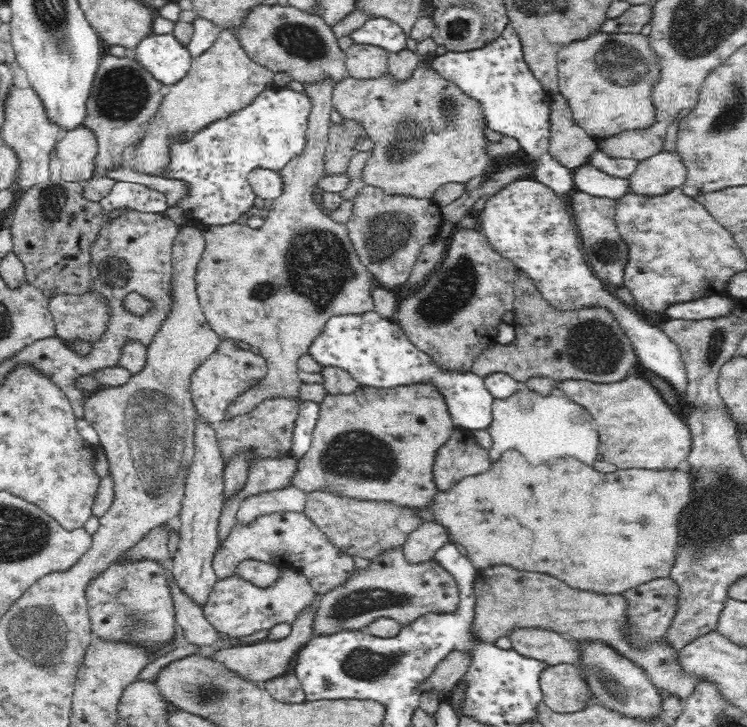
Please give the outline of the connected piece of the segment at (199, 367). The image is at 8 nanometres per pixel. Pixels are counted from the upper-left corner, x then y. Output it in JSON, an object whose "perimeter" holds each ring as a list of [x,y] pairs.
{"perimeter":[[[218,337],[215,349],[191,370],[189,376],[189,389],[197,414],[215,425],[221,423],[225,406],[246,392],[247,382],[252,377],[264,378],[267,372],[268,361],[260,353],[243,350],[234,339]]]}

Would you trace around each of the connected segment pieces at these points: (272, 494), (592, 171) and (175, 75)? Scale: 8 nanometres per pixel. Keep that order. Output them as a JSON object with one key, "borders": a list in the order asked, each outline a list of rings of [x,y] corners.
{"borders":[[[[286,486],[283,489],[263,492],[252,496],[240,504],[237,514],[237,526],[250,528],[258,518],[270,514],[303,514],[307,495]]],[[[590,162],[573,169],[573,180],[575,189],[597,198],[610,198],[615,202],[633,192],[630,180],[616,178],[594,167]]],[[[173,32],[148,35],[136,46],[133,56],[166,87],[186,76],[193,60],[190,49]]]]}

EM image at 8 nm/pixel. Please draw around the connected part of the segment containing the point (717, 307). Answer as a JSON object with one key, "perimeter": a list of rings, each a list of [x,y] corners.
{"perimeter":[[[714,295],[690,302],[668,303],[659,312],[668,316],[669,319],[712,318],[725,313],[731,306],[727,298]]]}

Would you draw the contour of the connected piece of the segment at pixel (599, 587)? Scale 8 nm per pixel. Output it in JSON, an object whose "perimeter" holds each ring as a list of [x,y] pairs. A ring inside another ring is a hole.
{"perimeter":[[[514,450],[504,453],[495,463],[491,463],[489,469],[482,474],[464,478],[456,486],[446,490],[439,490],[425,505],[407,506],[411,516],[419,522],[432,522],[443,526],[454,544],[462,544],[466,548],[466,556],[471,565],[476,569],[485,569],[494,566],[513,566],[525,571],[538,571],[554,575],[558,579],[568,583],[571,587],[592,591],[602,595],[621,595],[625,590],[639,587],[652,580],[669,576],[675,564],[678,546],[678,522],[679,512],[687,502],[690,502],[690,494],[693,493],[693,477],[690,471],[678,469],[628,469],[620,470],[612,474],[602,474],[594,470],[593,466],[586,466],[574,458],[564,458],[562,461],[551,463],[549,466],[532,466],[519,452]]]}

